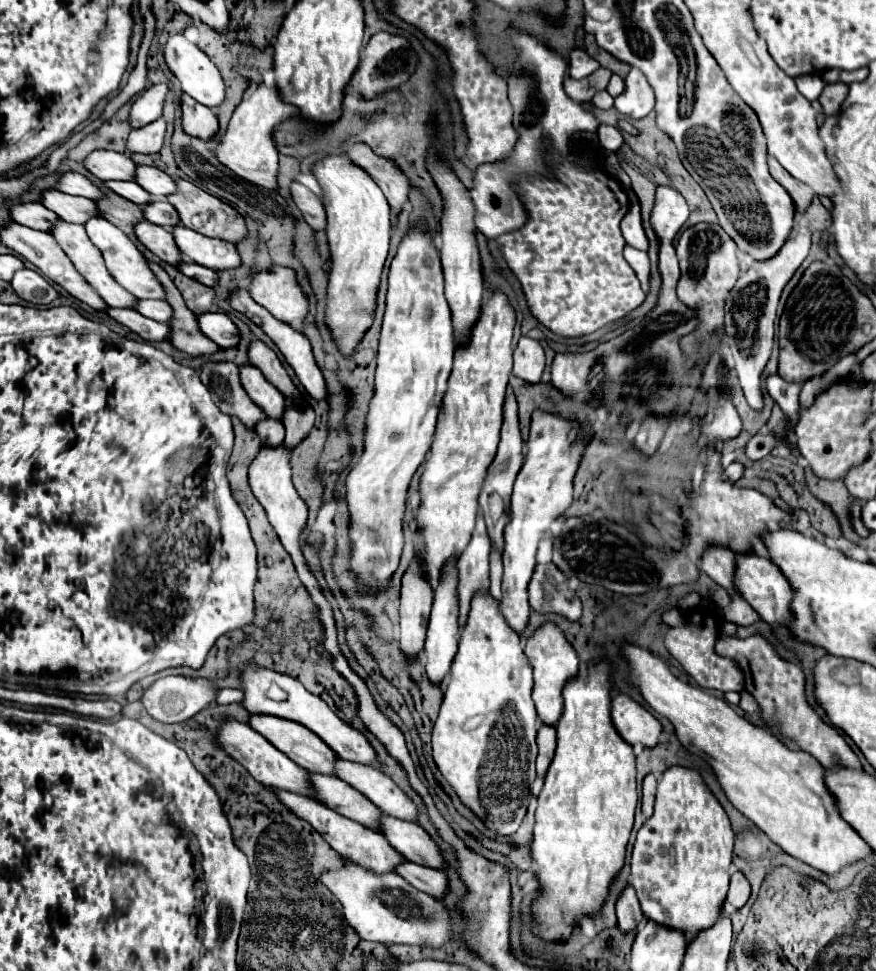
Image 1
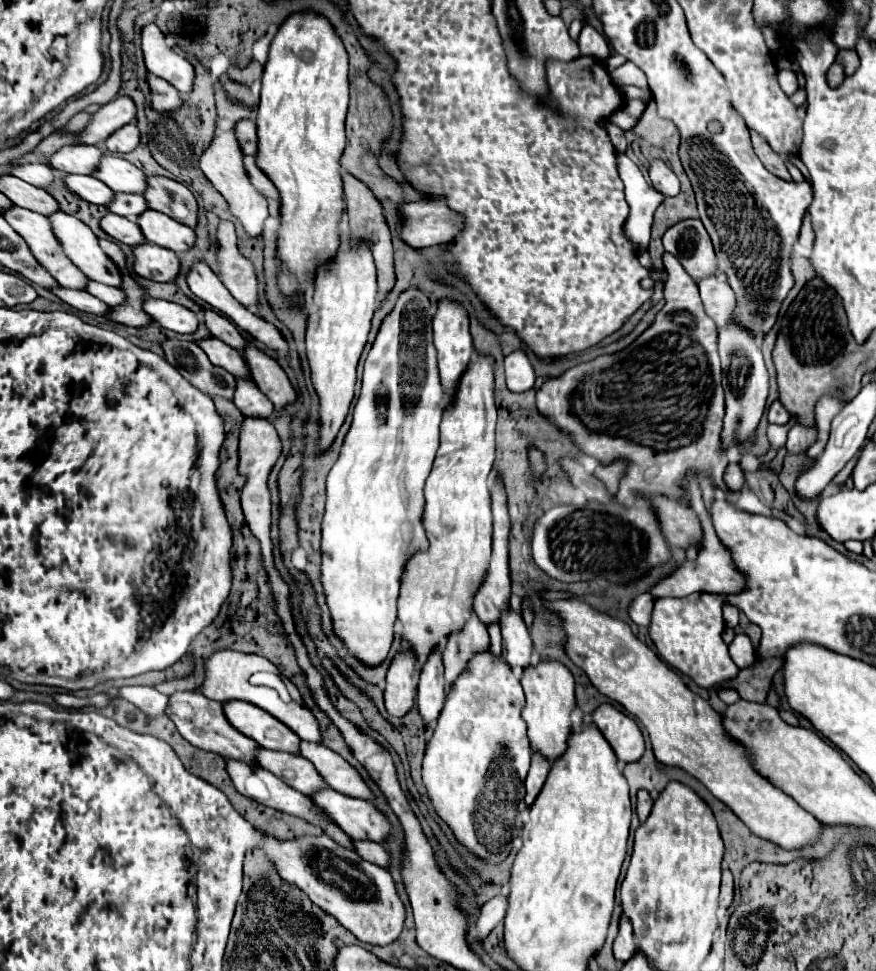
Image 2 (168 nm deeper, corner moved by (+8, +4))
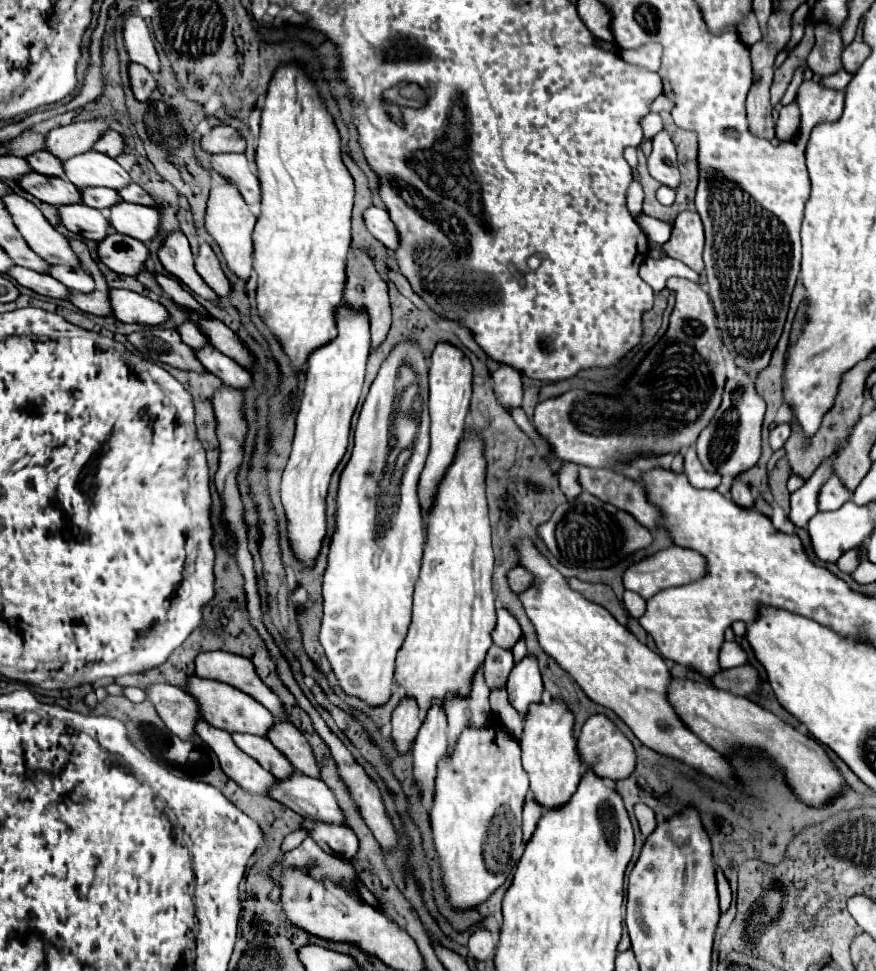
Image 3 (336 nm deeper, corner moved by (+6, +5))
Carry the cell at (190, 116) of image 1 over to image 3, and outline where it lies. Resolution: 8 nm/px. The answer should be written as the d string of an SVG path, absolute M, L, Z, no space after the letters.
M134 62L130 64L130 84L132 84L134 96L140 102L146 102L150 94L156 90L156 78L150 74L150 70Z

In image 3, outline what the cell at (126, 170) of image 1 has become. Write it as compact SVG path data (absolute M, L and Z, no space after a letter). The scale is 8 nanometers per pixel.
M48 150L34 152L32 156L28 156L28 162L32 164L34 172L46 174L46 176L64 176L64 162L54 154L50 154Z

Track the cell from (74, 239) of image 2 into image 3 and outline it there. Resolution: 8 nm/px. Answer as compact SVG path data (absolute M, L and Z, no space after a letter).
M4 196L2 200L12 208L12 216L16 216L16 224L20 224L20 232L24 232L24 240L32 244L34 252L50 264L82 268L80 258L70 246L70 238L60 234L36 204L22 196Z

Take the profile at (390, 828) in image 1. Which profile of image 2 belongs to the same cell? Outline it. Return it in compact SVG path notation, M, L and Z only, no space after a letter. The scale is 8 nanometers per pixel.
M330 787L312 793L310 799L334 825L338 825L352 839L382 843L388 835L386 817L370 801L346 797Z

